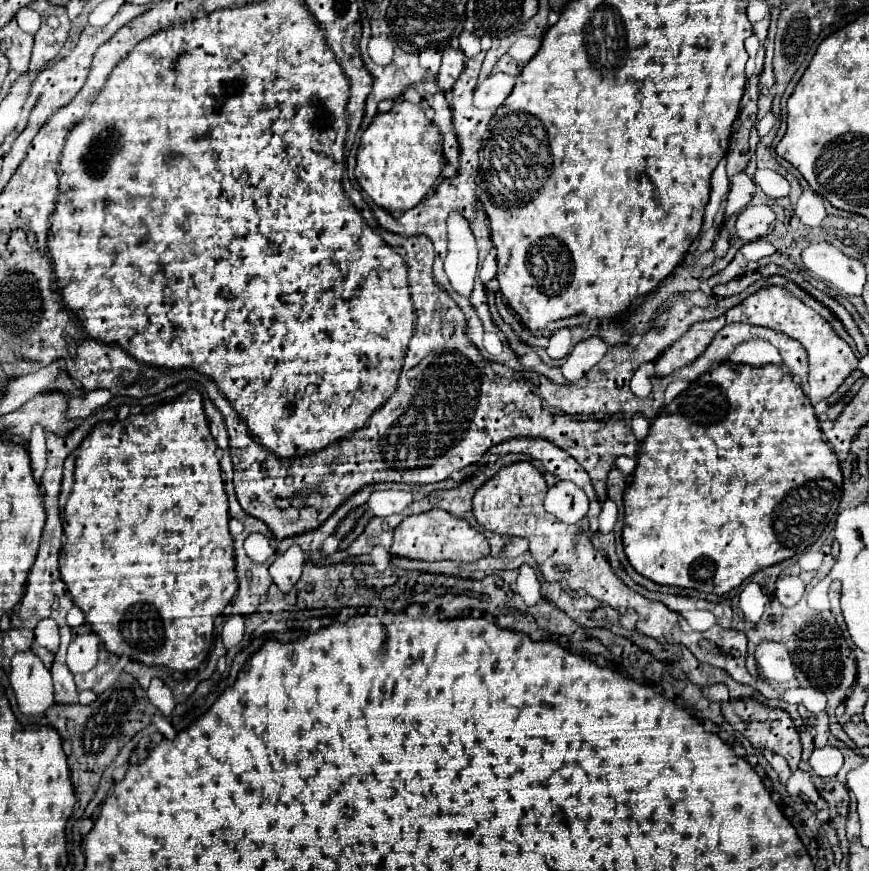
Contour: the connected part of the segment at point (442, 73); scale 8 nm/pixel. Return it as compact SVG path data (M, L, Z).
M455 48L443 50L443 62L441 62L441 70L439 70L439 76L437 76L437 84L443 92L453 88L463 66L465 66L465 56L463 56L461 50L455 50Z

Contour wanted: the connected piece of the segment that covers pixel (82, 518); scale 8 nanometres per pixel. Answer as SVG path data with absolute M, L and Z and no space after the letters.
M187 390L181 398L159 406L153 414L137 414L115 424L97 424L91 434L81 442L81 446L73 452L75 462L65 462L63 472L63 486L59 496L59 508L63 514L63 530L67 542L61 550L59 570L61 580L67 584L67 590L85 614L87 624L91 630L101 638L105 648L117 656L129 656L135 662L145 666L165 666L169 670L187 672L199 668L201 662L207 660L213 642L213 622L223 612L227 604L231 604L237 592L237 576L235 576L235 558L233 558L233 538L229 534L229 508L227 508L227 494L225 484L219 472L219 460L215 456L217 444L209 434L209 424L203 412L201 394L197 390Z

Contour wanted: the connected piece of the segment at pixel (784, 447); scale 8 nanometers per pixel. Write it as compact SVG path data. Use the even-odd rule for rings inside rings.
M723 362L717 368L711 368L703 376L691 382L691 386L681 392L651 424L649 436L641 442L641 454L637 460L635 476L631 478L623 502L625 502L625 526L623 526L623 546L631 566L643 574L645 578L679 588L695 588L705 594L723 596L733 588L739 588L751 574L761 568L779 564L795 554L801 554L805 548L817 542L827 524L835 518L841 496L843 496L843 474L839 468L839 460L827 442L823 440L823 432L819 428L819 420L813 412L809 398L803 394L801 386L793 380L789 372L783 372L781 366L747 366L747 364L729 364Z

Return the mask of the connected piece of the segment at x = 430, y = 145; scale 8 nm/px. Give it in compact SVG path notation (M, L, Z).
M395 100L391 112L377 114L361 136L355 176L373 202L387 212L407 212L415 208L441 176L441 134L425 116L423 104Z

